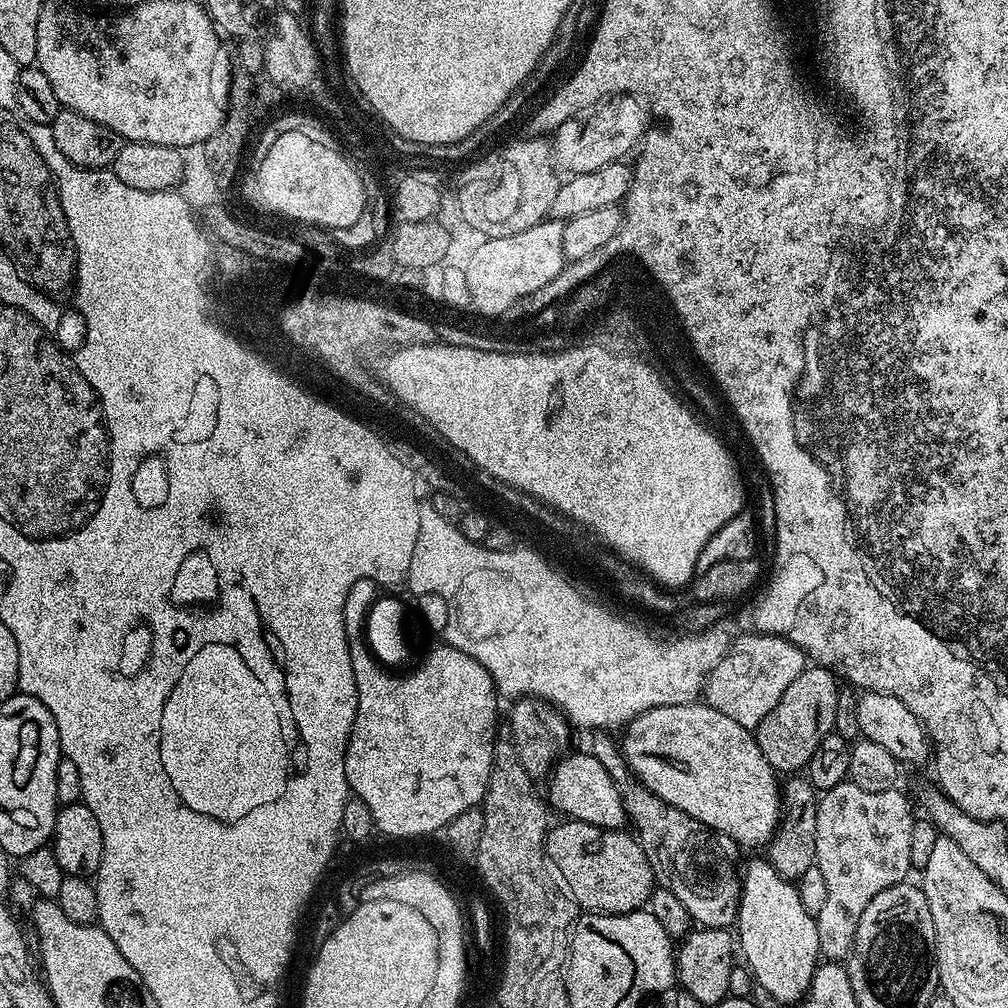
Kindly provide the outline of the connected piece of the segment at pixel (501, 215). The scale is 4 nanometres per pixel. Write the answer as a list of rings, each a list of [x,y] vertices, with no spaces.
[[[544,138],[521,139],[494,149],[489,156],[470,165],[460,176],[460,189],[456,192],[460,216],[474,231],[481,232],[481,237],[493,240],[506,238],[510,234],[522,234],[522,230],[530,230],[530,226],[541,224],[554,206],[554,194],[558,194],[562,180],[554,171],[552,145]]]

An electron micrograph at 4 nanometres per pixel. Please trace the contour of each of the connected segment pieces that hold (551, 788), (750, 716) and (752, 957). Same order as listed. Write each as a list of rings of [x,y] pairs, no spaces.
[[[587,751],[576,752],[573,756],[565,755],[551,769],[546,800],[553,809],[561,808],[567,819],[578,822],[590,822],[599,828],[623,829],[626,824],[626,815],[622,798],[611,781],[610,774],[598,759],[589,755]]]
[[[751,635],[731,641],[728,653],[705,680],[702,696],[714,710],[726,714],[726,718],[734,718],[738,726],[755,730],[762,718],[778,706],[782,694],[786,694],[786,686],[802,674],[806,657],[801,648],[780,636]]]
[[[760,858],[760,860],[752,860],[742,872],[742,891],[740,894],[740,908],[736,916],[734,923],[735,931],[738,933],[738,948],[744,951],[743,963],[746,965],[749,972],[752,974],[752,979],[760,988],[769,996],[772,1000],[777,1000],[780,1004],[796,1004],[799,1005],[801,1001],[805,999],[808,993],[808,987],[811,986],[811,980],[816,975],[818,965],[821,963],[822,957],[820,955],[820,947],[818,946],[818,926],[816,925],[816,917],[811,916],[806,910],[806,906],[802,906],[802,898],[798,898],[798,890],[796,889],[795,883],[786,878],[782,878],[782,874],[778,874],[778,870],[774,870],[774,866],[769,864],[767,859]]]

